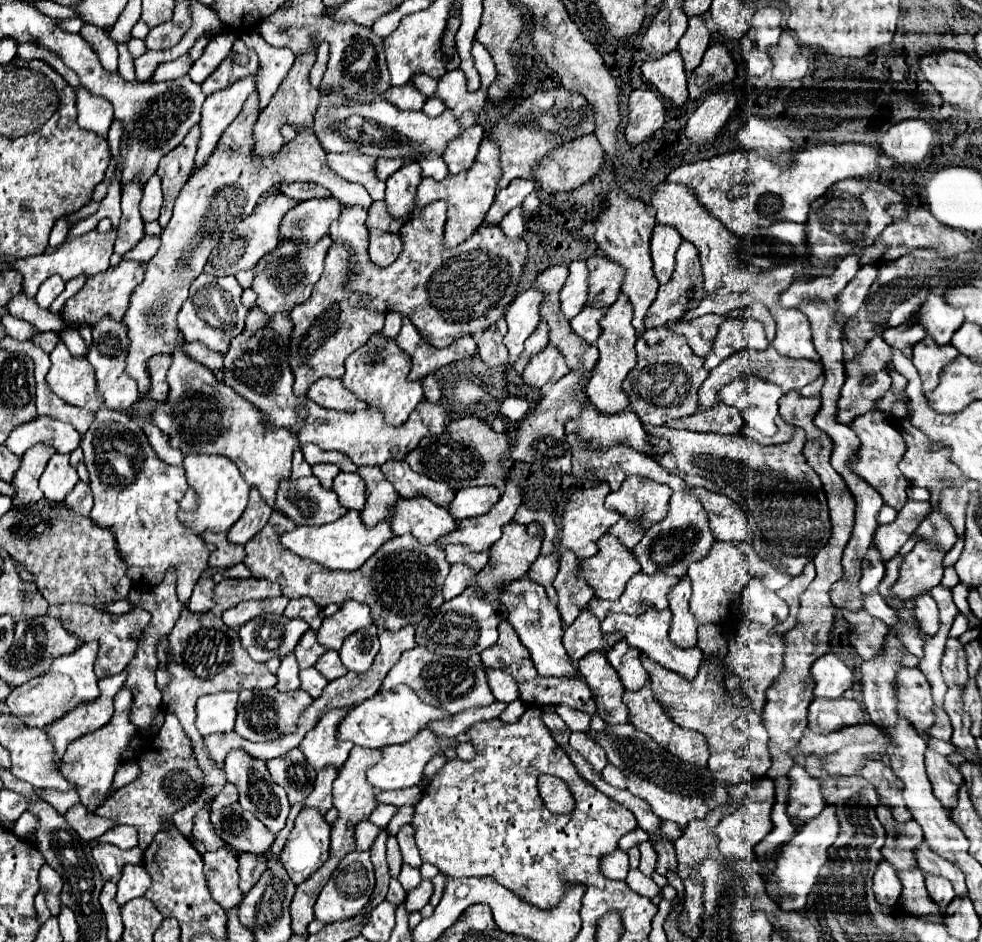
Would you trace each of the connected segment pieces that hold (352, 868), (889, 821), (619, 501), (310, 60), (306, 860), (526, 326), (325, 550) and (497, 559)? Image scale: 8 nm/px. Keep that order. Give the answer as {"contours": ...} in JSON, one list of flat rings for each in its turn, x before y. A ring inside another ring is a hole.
{"contours":[[[350,852,346,854,338,868,334,870,332,878,328,880,328,884,322,888,316,904,314,904,314,912,316,912,316,918,324,924,330,924,330,922,340,922,340,920,348,920,348,918,354,918,362,912,362,908,368,904,370,896,372,896,372,890,374,890,374,866,370,862,370,852]],[[878,806,878,820,886,828,888,846,884,846,882,854,896,870,910,870,916,866,914,850,920,846,924,832,918,824,900,824,892,818,890,808]],[[628,476,618,492,606,496,606,508,618,512,628,522,640,522,642,530,666,518,672,490,664,484,640,476]],[[314,50,298,54,294,64,292,64,292,68,286,74,286,78,280,82,278,92,272,96,268,106,258,116,258,122,254,126,254,142,256,142,254,150,256,150,256,154,260,154,260,156,274,156,276,152,280,152,286,146,286,140,280,134,282,124,294,124,298,130,302,126,312,128,312,124,314,124,314,120,312,120,314,118,314,104,318,104,318,88,314,88,310,84,308,74,310,74,314,62,316,62,316,52]],[[304,808,294,820,294,828,280,854,292,882,302,884,328,858,330,824,314,808]],[[534,288,520,294,506,312,508,322,508,334,504,336,504,346,508,348,508,362,514,364,522,350,526,338,536,330,540,318,538,318,538,304,542,302,542,292,534,292]],[[348,510,346,516,338,518,334,524,324,524,322,528,298,526,290,532,284,532,280,536,280,542,284,548,294,552,296,556,316,560,330,570,358,570,390,538,394,538,394,534,390,532,390,524,386,520,382,524,376,524,374,528,366,528,362,526,358,512]],[[510,522,504,526,502,530,502,536,500,540,496,540,492,546,490,546,490,560,488,564,478,572,478,586,486,592,486,594,498,594,498,588,502,588,504,582,510,582,510,580,518,580,522,574,526,574,532,566,532,562,538,558,540,554,540,546,542,546,542,538,540,534,532,536,526,532,526,526,524,524,518,524,518,522]]]}

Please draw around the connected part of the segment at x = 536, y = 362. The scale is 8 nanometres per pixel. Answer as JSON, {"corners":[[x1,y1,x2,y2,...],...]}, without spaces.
{"corners":[[548,344,544,348,544,352,536,354,528,362,528,366,522,374,522,380,524,380,524,384,528,384,532,388,542,388,550,382,558,382,566,374,568,374,566,362,562,360,560,352,552,344]]}

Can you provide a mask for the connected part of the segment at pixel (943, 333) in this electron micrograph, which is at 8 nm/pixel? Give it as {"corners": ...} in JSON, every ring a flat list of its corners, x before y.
{"corners":[[928,294,918,312,912,314,912,322,924,326,926,336,938,344,950,344,952,334,964,324,964,312,948,306,942,296]]}

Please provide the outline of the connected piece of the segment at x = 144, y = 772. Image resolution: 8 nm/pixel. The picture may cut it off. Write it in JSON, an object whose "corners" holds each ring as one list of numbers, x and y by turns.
{"corners":[[174,714,166,716,164,726,144,746,138,756,138,766,140,776,128,786,114,792,102,806,96,808,96,814,110,818,116,824,134,826,138,830,138,846,146,850,162,828,160,818,172,818,178,808,184,808,202,790,202,772,198,764,194,764,190,740,182,732,182,726]]}

